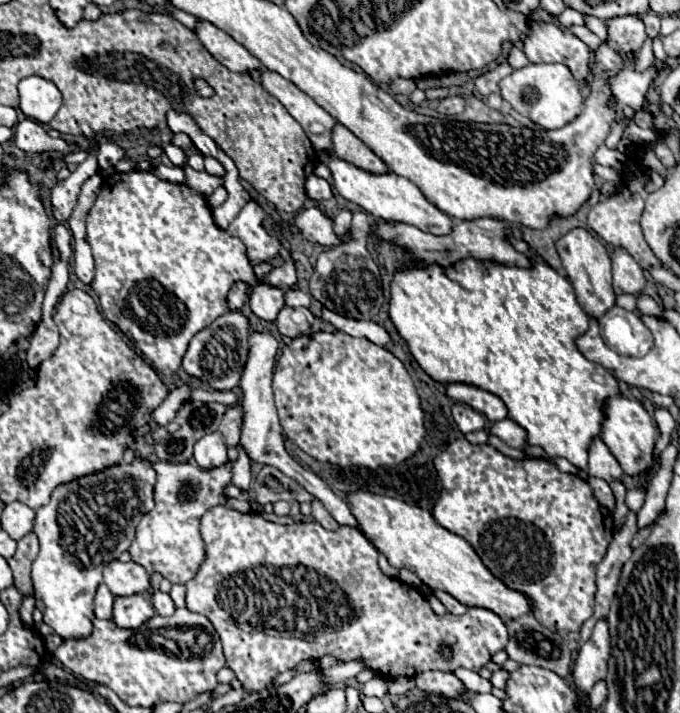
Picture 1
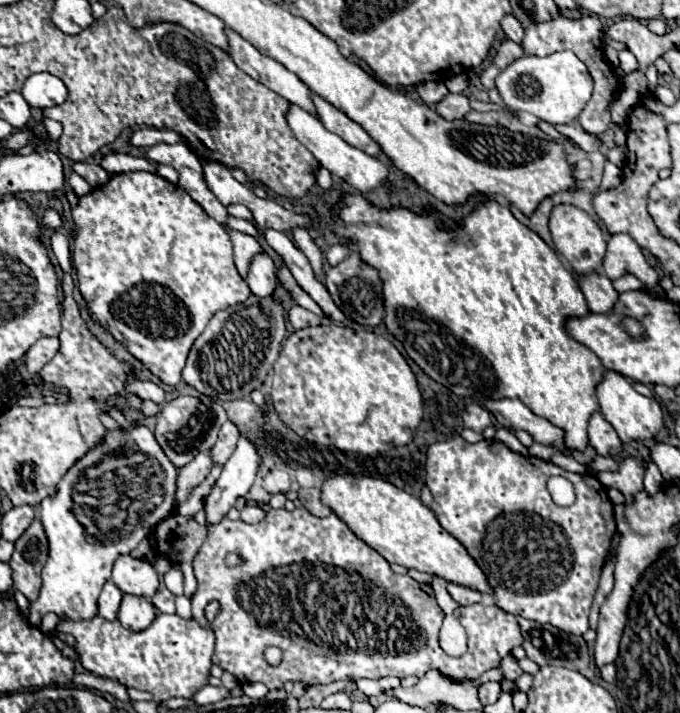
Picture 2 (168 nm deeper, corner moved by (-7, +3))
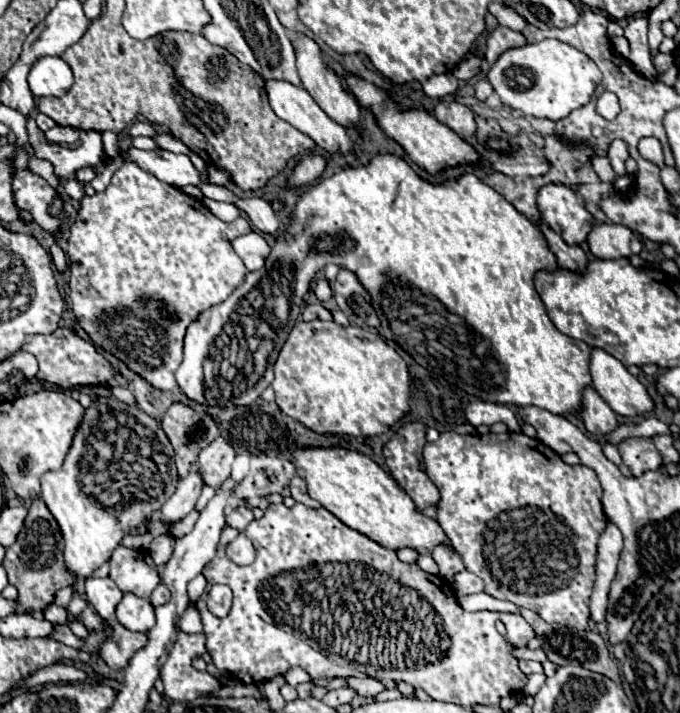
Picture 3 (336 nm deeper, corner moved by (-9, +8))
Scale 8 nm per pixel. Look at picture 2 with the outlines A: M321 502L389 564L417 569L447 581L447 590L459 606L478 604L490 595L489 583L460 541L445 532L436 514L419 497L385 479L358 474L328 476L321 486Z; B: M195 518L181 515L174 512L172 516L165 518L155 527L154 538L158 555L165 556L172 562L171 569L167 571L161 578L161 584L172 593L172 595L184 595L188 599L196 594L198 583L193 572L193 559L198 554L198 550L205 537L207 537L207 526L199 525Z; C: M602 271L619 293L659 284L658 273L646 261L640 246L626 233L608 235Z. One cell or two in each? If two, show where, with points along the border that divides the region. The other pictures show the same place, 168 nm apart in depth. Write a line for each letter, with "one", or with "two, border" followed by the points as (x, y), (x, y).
A: two, border (447, 582), (457, 582), (475, 588), (484, 596)
B: two, border (173, 564), (176, 563), (182, 572), (183, 594)
C: two, border (611, 280), (626, 272), (631, 272), (645, 287)

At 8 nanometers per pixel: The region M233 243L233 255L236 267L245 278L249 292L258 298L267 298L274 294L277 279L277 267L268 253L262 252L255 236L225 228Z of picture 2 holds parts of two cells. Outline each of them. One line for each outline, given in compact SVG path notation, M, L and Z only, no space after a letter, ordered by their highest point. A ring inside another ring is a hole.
M225 228L233 243L233 255L236 267L242 278L246 278L248 264L254 255L261 253L262 247L255 236Z
M268 253L254 255L248 264L245 278L249 292L256 294L258 298L267 298L274 294L277 274L277 267Z

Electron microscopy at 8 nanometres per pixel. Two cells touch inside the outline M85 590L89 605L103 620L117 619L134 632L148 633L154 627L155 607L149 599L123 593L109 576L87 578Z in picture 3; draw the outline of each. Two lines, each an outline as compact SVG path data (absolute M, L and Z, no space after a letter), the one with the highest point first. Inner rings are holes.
M109 576L87 578L85 590L89 605L103 620L115 619L116 606L122 600L123 592Z
M132 592L123 593L116 606L115 619L128 630L148 633L156 622L155 607L149 599L140 598Z

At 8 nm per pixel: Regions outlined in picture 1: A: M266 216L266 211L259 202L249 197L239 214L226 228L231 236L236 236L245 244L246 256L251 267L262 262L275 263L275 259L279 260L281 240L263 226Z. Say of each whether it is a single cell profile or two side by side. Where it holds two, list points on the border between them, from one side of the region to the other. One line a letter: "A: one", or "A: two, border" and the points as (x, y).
A: one

